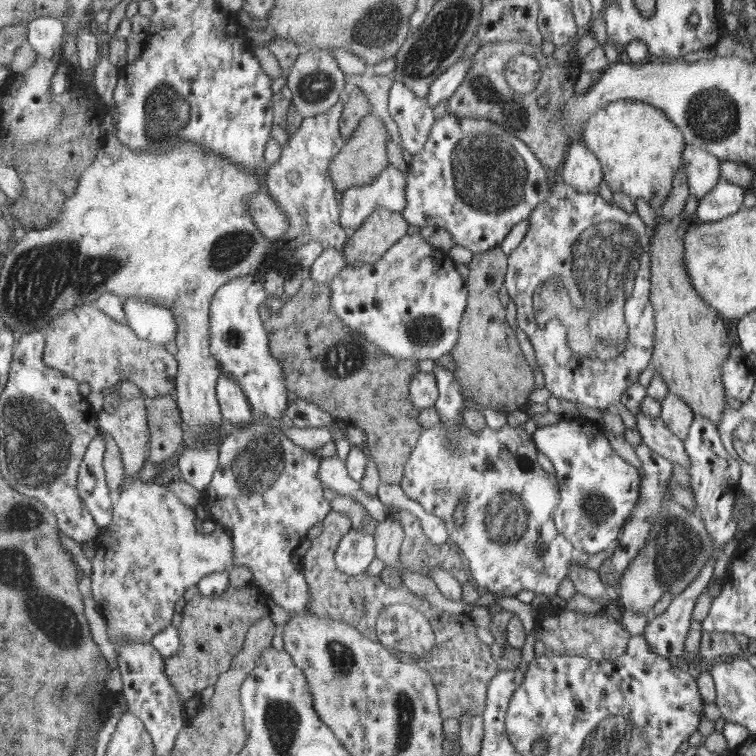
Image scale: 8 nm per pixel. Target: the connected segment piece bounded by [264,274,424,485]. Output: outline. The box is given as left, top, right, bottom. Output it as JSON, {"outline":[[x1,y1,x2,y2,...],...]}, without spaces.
{"outline":[[306,274,303,283,299,288,299,291,292,298,285,299,285,304,281,306,278,313,272,313,270,309,270,317,264,322,267,332,270,334,271,352,281,362,281,366,284,368,285,375,287,376,288,388,298,394,299,398,304,398,307,402,314,402,319,405,319,408,325,409,331,413,331,416,337,418,337,421,348,422,349,425,356,425,357,427,365,428,367,432,371,432,371,440,369,440,369,448,371,448,371,454,375,456,375,462,377,468,381,470,383,464,385,464,385,482,389,484,401,484,404,477,404,468,406,462,410,459,410,454,417,447,417,444,424,431,423,425,419,422,421,409,417,408,411,400,411,385,414,383,415,377,419,376,420,363,419,360,405,360,399,358,393,358,381,348,377,348,373,342,369,342,364,338,360,332,353,331,351,327,347,326,335,312,333,303,331,303,331,287,329,284,319,283,311,277,310,274]]}

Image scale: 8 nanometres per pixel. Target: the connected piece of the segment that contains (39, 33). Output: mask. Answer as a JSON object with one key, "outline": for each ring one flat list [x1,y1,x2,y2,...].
{"outline":[[41,17,28,24,27,39,30,46,45,58,61,55,65,42,65,18]]}

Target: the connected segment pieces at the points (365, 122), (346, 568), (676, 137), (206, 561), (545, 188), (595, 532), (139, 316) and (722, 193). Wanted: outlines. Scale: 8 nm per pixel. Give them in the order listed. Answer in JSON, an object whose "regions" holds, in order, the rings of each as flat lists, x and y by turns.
{"regions":[[[369,113,363,118,348,143,344,145,343,151,331,162,330,172,336,190,345,192,355,186,363,187,375,183,378,176,390,167,387,160,387,140,389,132,379,116]],[[352,529,341,540,335,560,339,571,343,571,349,577,360,577,360,574,371,566,376,554,375,535]],[[642,100,613,101,590,118,582,137,586,145,599,158,599,163,603,166,604,178,612,192,622,192,632,199,642,198,655,210,662,207,674,188,675,175,679,173,685,147,678,125,669,120,666,112]],[[145,394,133,400,119,400,114,413,109,414,101,409,98,416,101,430,110,432,121,449,126,470,122,486,125,489,115,495,112,522,107,528,100,527,99,534,93,539,95,554,90,559,93,574,89,576,95,611,106,619,108,641,113,644,116,653,119,653,119,648,123,648,125,641,151,643,155,636,171,626,177,613,177,602,185,596,187,588,197,586,202,578,212,572,227,571,237,566,234,564,234,540,227,530,218,527,210,534,197,532,197,514,177,499,173,490,163,485,155,485,152,481,140,481,138,474,147,459,150,438,145,409,148,400]],[[447,110,440,119,435,121,430,139,427,141,424,150,421,151,421,153,417,153,417,155,413,155,411,162,409,162,407,166,407,189,405,189,405,192,407,192,407,209,402,210,400,213,403,214,403,218,405,218,409,224,417,226,417,228,426,226,443,228,451,235,451,238,453,238,457,245,469,249,476,257,477,254,486,253,503,243,509,235,509,232,511,232,517,224,529,220,535,208,547,200,547,196,551,194,549,176,547,176,548,170,549,168,542,164,537,154,531,151,526,141,510,133,503,125,495,124,495,122,485,118,459,118,457,115]],[[559,420,536,429,532,437,553,464,560,482,562,500,554,514,558,531,574,544,576,553,593,555,612,548,640,499,643,476,639,470,613,450,599,424]],[[141,297,123,301,126,320,139,337,149,343,167,346,178,338,180,324,171,309,156,305]],[[718,182,707,195,697,202,694,220,700,224,709,224,726,219,739,210,743,200,743,190,727,182]]]}

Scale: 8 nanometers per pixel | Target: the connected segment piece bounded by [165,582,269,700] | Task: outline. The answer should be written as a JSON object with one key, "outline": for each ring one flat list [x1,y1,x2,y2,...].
{"outline":[[251,582,242,587,229,585,228,589,219,596,210,597,199,592,188,601,182,615,182,625,178,628,182,649,176,656,165,658,167,676,171,678,175,690,178,690,183,700,200,696,199,693,205,688,214,688,219,683,219,678,232,668,235,658,247,643,249,626,269,614,267,599,268,594,263,594,261,588,255,582]]}

